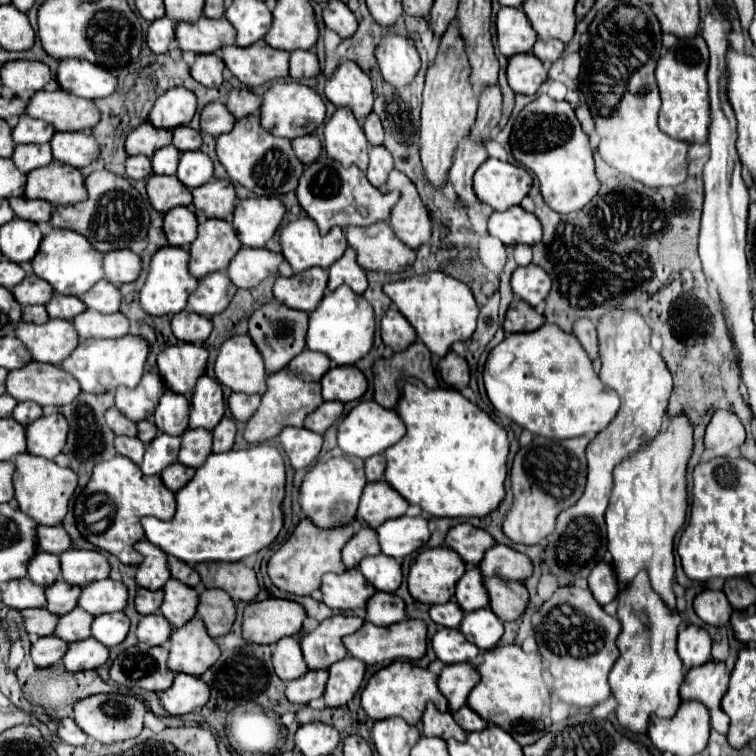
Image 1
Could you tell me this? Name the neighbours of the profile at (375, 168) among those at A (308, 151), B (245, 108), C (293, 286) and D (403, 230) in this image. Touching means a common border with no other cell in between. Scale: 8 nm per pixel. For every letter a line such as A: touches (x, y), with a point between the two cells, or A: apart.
A: apart
B: apart
C: apart
D: touches (387, 177)

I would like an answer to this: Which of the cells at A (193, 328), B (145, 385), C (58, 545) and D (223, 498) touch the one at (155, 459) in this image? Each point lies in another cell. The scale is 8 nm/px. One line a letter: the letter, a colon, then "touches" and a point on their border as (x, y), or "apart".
A: apart
B: apart
C: apart
D: apart

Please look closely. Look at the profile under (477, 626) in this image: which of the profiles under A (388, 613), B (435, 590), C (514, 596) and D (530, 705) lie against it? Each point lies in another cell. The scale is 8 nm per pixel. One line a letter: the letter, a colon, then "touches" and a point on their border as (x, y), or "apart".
A: apart
B: apart
C: touches (495, 613)
D: touches (489, 648)

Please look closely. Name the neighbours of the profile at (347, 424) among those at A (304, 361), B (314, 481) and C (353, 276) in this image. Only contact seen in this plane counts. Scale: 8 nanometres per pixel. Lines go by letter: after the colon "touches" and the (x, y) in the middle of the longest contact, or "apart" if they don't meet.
A: apart
B: touches (352, 455)
C: apart

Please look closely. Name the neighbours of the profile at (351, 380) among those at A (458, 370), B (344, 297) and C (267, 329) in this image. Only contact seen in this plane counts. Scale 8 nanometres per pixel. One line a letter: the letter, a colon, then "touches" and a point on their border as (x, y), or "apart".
A: apart
B: touches (343, 364)
C: apart

